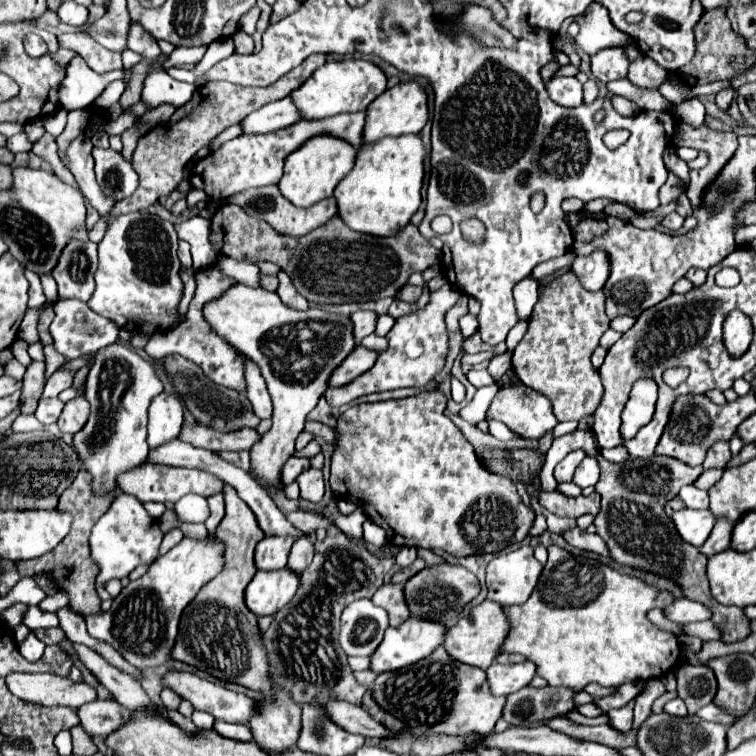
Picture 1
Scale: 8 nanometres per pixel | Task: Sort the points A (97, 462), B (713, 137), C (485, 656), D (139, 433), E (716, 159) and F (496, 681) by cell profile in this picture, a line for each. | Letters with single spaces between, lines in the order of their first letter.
A D
B E
C
F

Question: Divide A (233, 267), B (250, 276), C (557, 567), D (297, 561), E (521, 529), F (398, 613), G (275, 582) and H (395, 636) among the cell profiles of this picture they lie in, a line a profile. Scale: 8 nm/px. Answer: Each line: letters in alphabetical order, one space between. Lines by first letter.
A B
C
D
E
F
G
H

